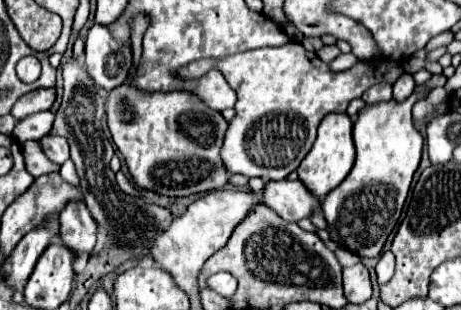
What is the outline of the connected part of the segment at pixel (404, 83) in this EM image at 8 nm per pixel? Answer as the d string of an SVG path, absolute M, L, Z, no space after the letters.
M403 73L395 83L393 83L393 99L397 101L403 101L407 99L415 89L415 81L413 81L413 75L409 73Z

